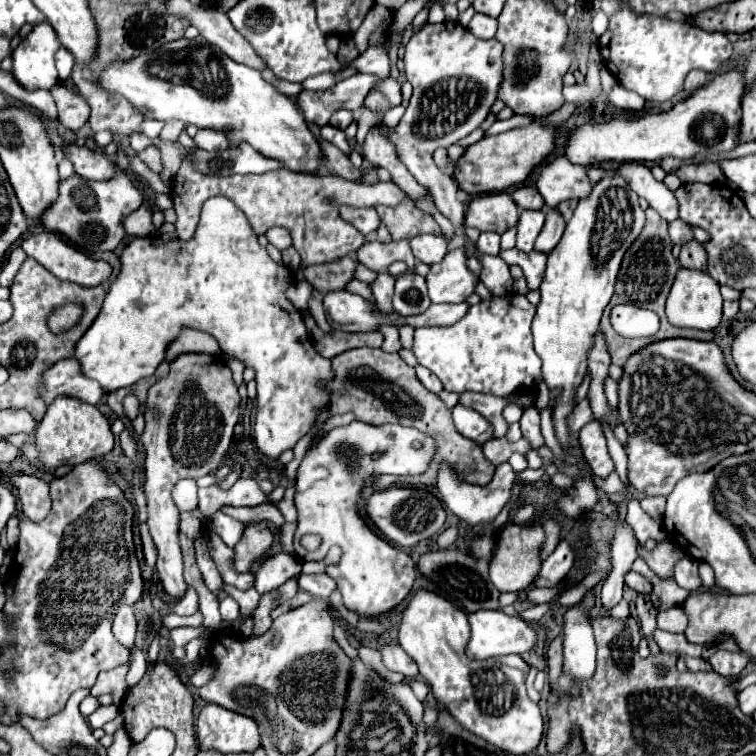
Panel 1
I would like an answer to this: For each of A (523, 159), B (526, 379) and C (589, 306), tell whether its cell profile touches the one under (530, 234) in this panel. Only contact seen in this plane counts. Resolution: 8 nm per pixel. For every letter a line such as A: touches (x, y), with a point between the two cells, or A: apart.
A: apart
B: apart
C: apart

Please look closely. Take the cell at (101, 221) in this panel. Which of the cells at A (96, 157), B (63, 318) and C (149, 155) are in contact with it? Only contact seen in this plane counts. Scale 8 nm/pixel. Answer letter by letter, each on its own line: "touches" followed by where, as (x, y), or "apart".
A: touches (96, 180)
B: apart
C: apart

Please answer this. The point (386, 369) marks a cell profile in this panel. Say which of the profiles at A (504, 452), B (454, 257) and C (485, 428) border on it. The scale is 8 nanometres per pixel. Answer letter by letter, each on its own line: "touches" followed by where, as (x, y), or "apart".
A: touches (487, 458)
B: apart
C: touches (459, 432)

